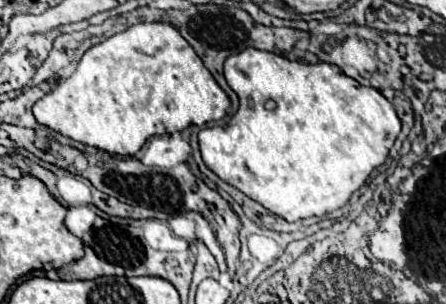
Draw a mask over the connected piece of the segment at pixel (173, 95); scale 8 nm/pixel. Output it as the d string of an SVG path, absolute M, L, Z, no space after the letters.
M136 23L82 55L78 69L32 107L40 125L74 141L132 157L154 135L222 119L230 97L170 23Z

